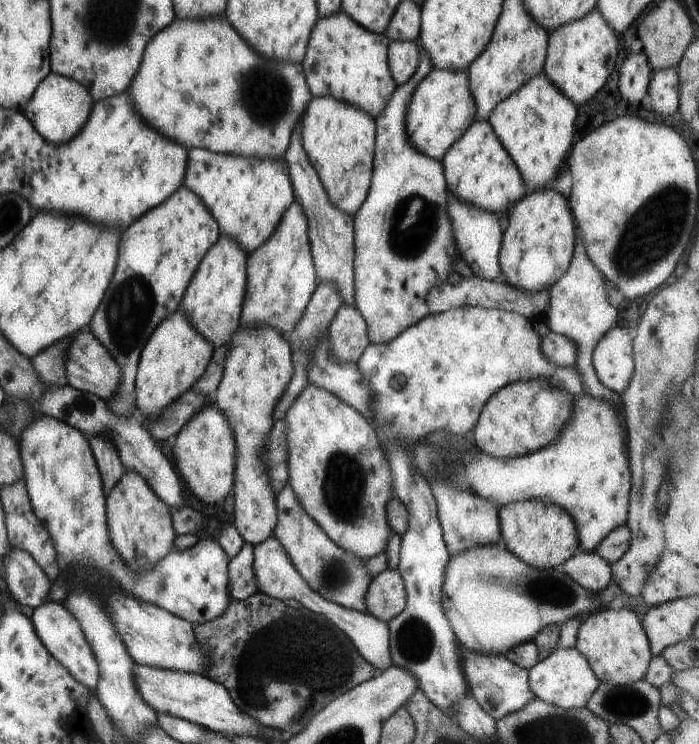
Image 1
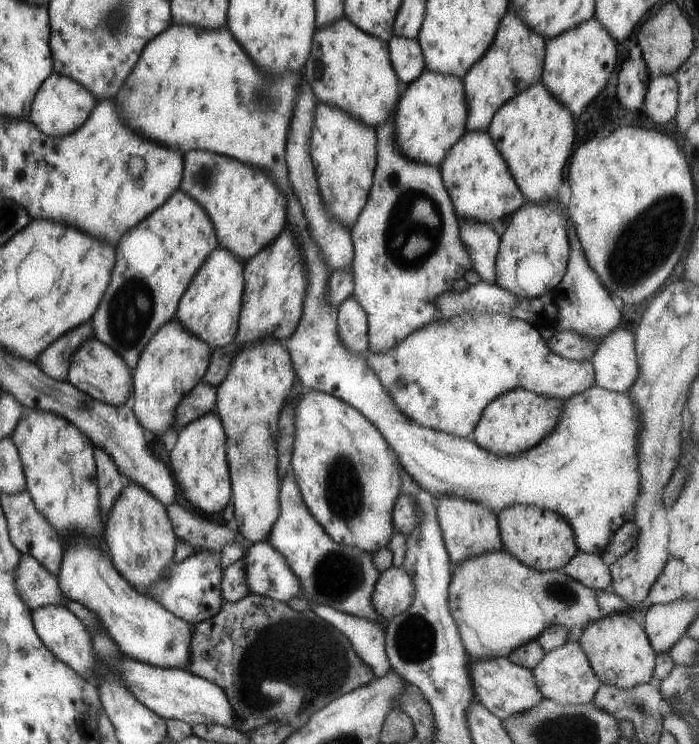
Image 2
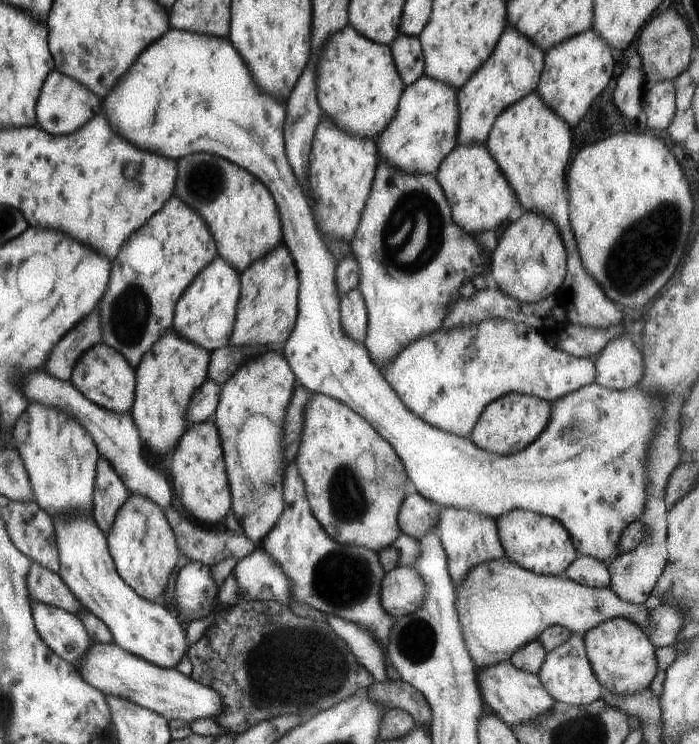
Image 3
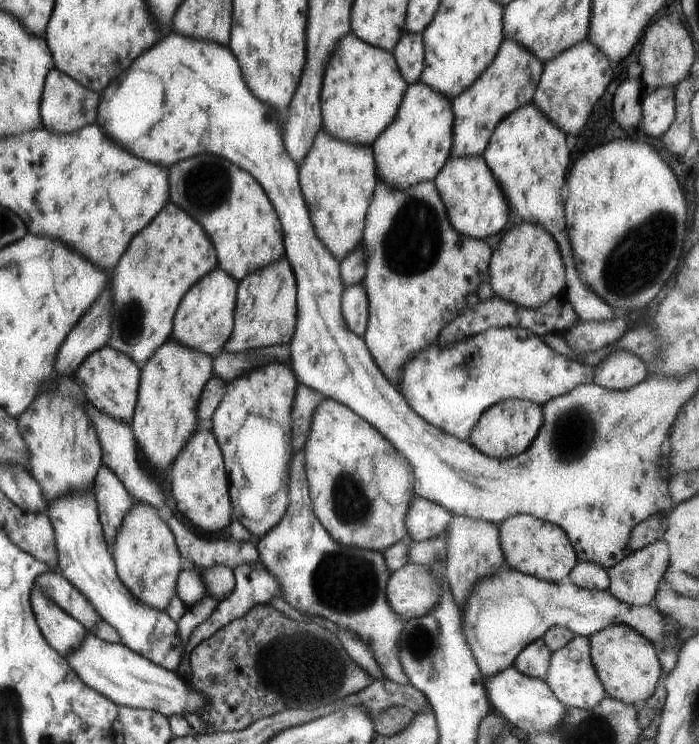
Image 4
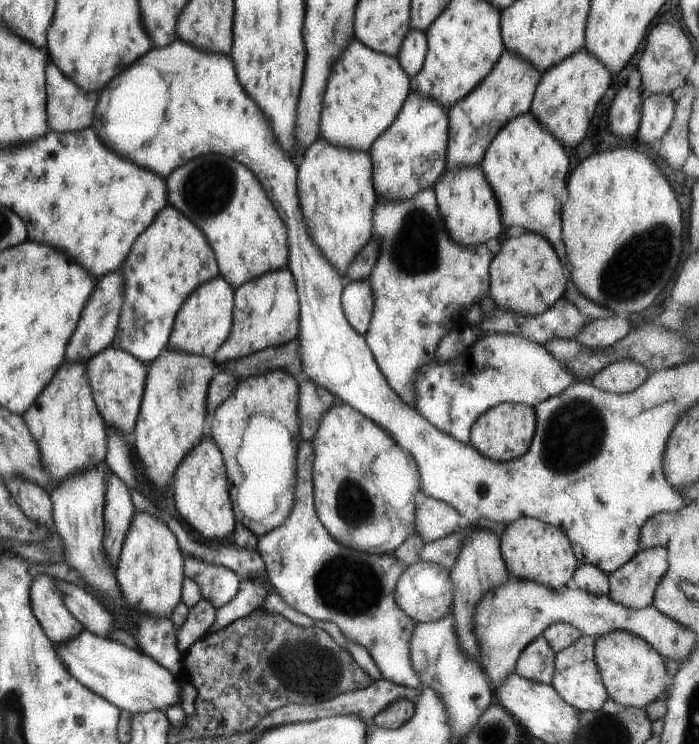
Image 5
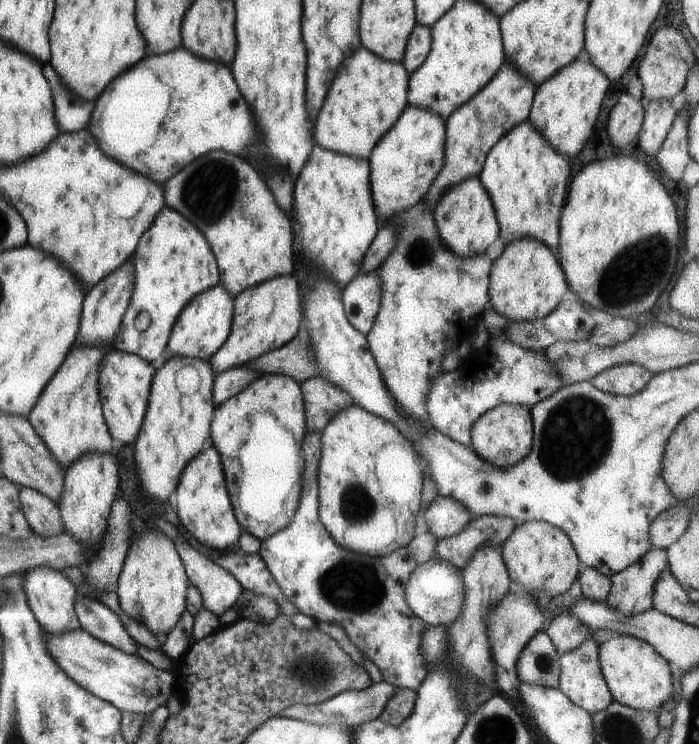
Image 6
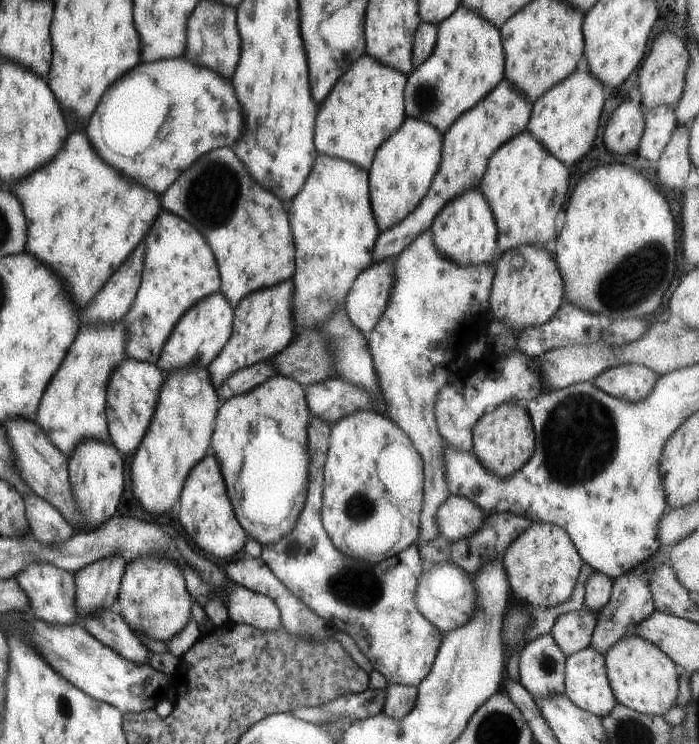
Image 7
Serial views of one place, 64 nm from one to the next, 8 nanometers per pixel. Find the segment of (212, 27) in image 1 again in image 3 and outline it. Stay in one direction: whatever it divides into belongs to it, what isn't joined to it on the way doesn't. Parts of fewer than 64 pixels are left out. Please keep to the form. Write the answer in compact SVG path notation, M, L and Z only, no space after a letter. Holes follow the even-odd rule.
M167 30L157 42L153 42L151 46L147 46L145 50L141 51L138 56L139 60L135 59L133 64L129 66L129 72L121 74L121 78L117 78L115 88L109 90L102 98L102 112L107 116L107 124L113 128L115 134L121 134L121 138L127 138L129 144L133 144L139 150L147 150L151 154L159 154L171 160L176 161L181 156L191 154L191 152L209 152L215 156L221 156L225 160L229 160L234 165L240 166L242 169L250 172L254 177L257 177L269 190L277 208L279 208L279 216L281 216L281 230L283 234L283 242L285 242L286 249L289 251L290 257L293 259L294 268L298 276L298 289L297 289L297 314L293 330L287 337L287 340L282 343L282 355L286 358L290 369L293 371L296 378L296 385L305 387L311 394L321 393L328 397L334 398L343 404L346 404L353 412L356 412L361 418L364 418L376 431L381 435L396 452L396 455L401 459L405 472L407 473L410 482L411 490L419 493L424 499L430 500L438 507L453 507L454 509L465 509L485 515L496 519L502 514L508 513L513 509L523 509L531 511L532 513L543 514L543 516L551 516L555 521L559 521L569 533L570 539L573 543L573 548L576 550L577 556L588 556L603 561L609 564L617 555L623 553L618 549L618 541L620 540L623 529L630 525L633 521L640 518L644 510L645 501L648 500L646 489L648 488L648 474L645 474L645 454L647 454L647 446L649 440L653 438L653 430L659 424L659 416L664 412L664 404L659 395L654 395L648 390L643 390L639 385L629 387L625 390L609 390L608 388L599 386L593 382L591 384L577 387L577 390L568 392L554 401L550 402L550 413L547 424L543 430L530 442L525 448L518 450L510 455L496 455L487 453L483 449L475 446L468 437L460 437L437 427L427 424L418 416L415 416L410 410L405 408L401 402L398 394L391 388L391 385L383 378L379 368L370 359L367 349L352 338L349 338L342 329L340 323L340 310L339 301L340 294L336 289L336 282L334 279L334 270L336 267L337 258L326 247L324 240L321 238L318 230L316 229L312 212L310 211L309 202L302 191L302 188L297 184L296 176L293 174L289 163L287 162L284 153L284 140L283 140L283 127L282 124L285 120L285 107L283 101L273 100L265 94L261 94L257 90L257 86L253 86L253 82L249 82L249 72L245 70L245 64L241 62L241 56L233 50L233 46L229 44L227 38L209 38L207 35L189 34L186 30Z

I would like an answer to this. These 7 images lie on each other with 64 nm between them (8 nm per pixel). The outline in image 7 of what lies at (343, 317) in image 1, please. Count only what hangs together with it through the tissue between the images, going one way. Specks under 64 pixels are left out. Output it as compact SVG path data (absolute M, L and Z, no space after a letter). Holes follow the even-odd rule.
M387 257L371 263L359 273L346 294L343 310L360 333L370 333L384 313L394 285L395 259Z

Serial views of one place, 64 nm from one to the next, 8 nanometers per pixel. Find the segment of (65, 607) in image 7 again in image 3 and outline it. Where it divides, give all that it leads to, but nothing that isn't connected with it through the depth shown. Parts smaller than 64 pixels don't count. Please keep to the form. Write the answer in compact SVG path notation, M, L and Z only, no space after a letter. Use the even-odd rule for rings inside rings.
M37 601L30 603L30 609L39 638L49 650L76 668L76 662L91 644L79 618L56 606Z

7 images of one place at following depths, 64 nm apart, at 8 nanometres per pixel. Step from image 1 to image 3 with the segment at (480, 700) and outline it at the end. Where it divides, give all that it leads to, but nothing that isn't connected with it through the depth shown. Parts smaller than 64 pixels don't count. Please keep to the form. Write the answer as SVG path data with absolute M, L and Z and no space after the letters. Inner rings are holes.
M509 662L497 663L476 672L476 681L486 710L495 714L510 728L522 723L532 723L554 708L554 698L544 689L537 674L515 668Z

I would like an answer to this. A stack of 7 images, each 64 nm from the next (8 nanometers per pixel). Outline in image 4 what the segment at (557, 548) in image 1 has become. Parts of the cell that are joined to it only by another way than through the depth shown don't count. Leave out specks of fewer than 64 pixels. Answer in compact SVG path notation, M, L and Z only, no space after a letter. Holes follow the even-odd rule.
M521 513L502 520L497 528L504 562L510 569L557 584L566 580L578 561L567 535L553 523Z

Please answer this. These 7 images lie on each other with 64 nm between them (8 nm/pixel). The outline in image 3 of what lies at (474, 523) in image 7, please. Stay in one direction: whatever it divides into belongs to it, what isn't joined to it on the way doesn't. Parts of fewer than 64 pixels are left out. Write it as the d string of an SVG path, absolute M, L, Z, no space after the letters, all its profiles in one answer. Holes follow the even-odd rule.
M410 490L400 504L396 523L401 533L420 539L429 529L436 528L439 513L436 504Z

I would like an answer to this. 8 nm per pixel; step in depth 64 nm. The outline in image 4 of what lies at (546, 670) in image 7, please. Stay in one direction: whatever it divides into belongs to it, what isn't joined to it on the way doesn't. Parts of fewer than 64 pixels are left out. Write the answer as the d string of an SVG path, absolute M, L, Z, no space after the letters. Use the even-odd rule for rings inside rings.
M539 637L537 640L530 642L517 654L512 665L521 674L543 681L546 677L546 670L549 666L551 653L543 642L543 639Z

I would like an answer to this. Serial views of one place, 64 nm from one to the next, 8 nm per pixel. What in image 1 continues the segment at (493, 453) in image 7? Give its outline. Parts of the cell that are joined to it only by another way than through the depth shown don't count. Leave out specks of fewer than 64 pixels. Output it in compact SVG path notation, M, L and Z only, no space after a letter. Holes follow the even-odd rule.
M544 379L512 382L485 402L471 430L471 440L479 451L497 458L513 458L539 450L557 438L569 418L573 398Z

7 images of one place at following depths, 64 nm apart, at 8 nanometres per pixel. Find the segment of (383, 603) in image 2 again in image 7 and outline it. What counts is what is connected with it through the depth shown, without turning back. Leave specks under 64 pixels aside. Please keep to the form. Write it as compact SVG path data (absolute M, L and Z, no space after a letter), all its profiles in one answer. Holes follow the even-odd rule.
M453 561L434 562L421 571L417 579L414 599L417 610L430 622L441 634L449 632L470 619L476 600L472 578Z

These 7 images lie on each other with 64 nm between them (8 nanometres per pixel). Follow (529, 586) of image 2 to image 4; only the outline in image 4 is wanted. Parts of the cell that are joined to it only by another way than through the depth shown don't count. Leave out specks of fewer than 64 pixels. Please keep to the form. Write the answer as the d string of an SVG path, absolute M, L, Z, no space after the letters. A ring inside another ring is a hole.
M505 562L492 577L487 577L474 585L472 593L461 610L461 616L464 639L484 677L493 676L511 666L523 648L537 640L553 625L568 628L572 633L586 637L613 625L625 625L651 641L653 645L658 645L659 650L677 646L677 634L680 631L675 623L672 621L668 623L659 611L653 610L650 606L634 607L619 602L608 589L604 591L587 590L566 580L557 584L550 583L510 569Z

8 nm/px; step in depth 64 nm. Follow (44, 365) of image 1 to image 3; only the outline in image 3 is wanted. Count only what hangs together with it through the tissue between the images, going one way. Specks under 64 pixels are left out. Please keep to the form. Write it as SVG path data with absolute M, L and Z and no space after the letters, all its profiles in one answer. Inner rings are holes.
M96 306L85 320L77 322L77 326L61 338L61 342L56 342L57 346L53 346L49 354L49 362L45 362L45 373L60 381L69 381L73 365L81 354L101 343L100 314Z

